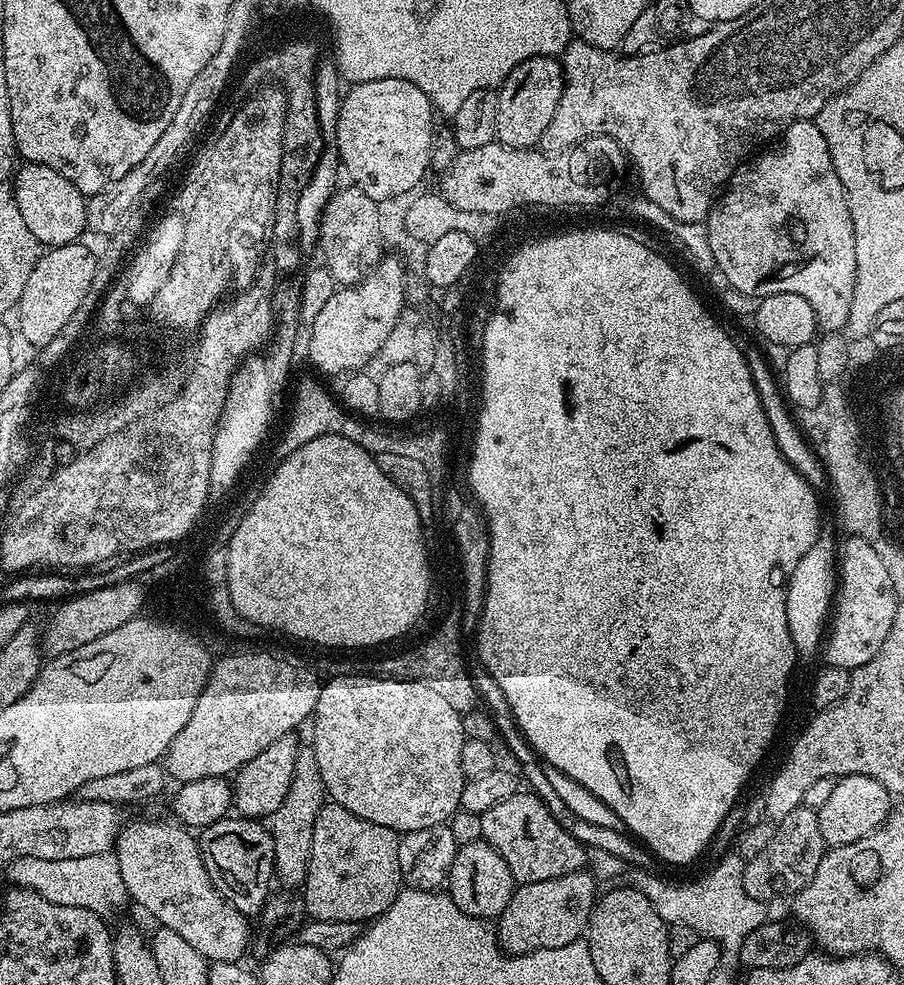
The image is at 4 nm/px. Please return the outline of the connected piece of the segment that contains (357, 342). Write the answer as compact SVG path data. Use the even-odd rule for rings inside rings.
M385 255L359 284L337 287L307 333L308 357L320 372L351 374L369 367L380 347L392 336L406 309L404 264L396 256Z

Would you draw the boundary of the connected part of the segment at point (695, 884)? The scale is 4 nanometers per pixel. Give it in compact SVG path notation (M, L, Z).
M725 854L719 857L715 864L715 868L710 869L708 875L700 876L689 884L671 884L660 876L651 876L653 873L648 870L637 873L637 883L640 891L646 894L646 898L650 898L654 910L658 910L665 924L690 926L690 930L694 930L697 937L712 940L720 945L724 951L722 960L725 965L735 965L744 935L765 923L765 905L746 894L742 886L744 869L739 855Z

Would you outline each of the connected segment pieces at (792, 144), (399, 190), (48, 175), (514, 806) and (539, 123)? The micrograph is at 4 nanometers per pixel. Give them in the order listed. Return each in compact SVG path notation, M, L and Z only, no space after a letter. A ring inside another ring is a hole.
M815 119L794 122L767 150L761 151L761 156L753 155L739 164L726 187L719 193L718 199L708 212L706 225L708 227L710 250L713 251L713 262L718 272L729 280L730 286L742 294L755 298L763 298L770 294L802 294L814 306L816 327L821 333L839 333L847 329L850 318L850 302L854 302L854 286L856 285L856 243L854 242L854 226L850 218L850 210L846 202L846 194L842 190L842 182L834 170L834 162L830 158L830 146L826 146L826 138L822 138L822 130L818 130Z
M378 78L374 82L352 84L343 93L335 144L339 163L352 179L349 181L377 202L415 193L420 179L430 172L432 116L432 104L414 82Z
M25 163L24 169L14 176L14 191L18 210L22 218L26 218L26 226L30 234L34 234L37 244L48 248L57 248L63 244L74 244L86 232L88 209L86 197L74 187L58 170L50 170L50 166Z
M518 790L506 802L490 806L480 813L482 839L510 866L510 874L517 885L530 882L546 882L550 878L562 878L562 874L579 872L585 867L586 849L570 833L562 830L550 810L531 790Z
M531 56L505 78L498 89L496 140L508 148L536 148L544 139L546 126L558 110L564 89L564 69L555 56Z

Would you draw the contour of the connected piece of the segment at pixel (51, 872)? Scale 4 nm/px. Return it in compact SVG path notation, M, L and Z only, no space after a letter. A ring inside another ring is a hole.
M106 852L90 858L22 858L7 865L6 872L15 887L34 890L39 896L58 906L78 906L82 910L111 918L130 904L126 882L122 882L122 870L118 870L115 855Z

